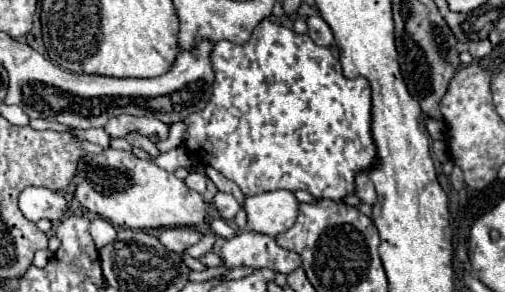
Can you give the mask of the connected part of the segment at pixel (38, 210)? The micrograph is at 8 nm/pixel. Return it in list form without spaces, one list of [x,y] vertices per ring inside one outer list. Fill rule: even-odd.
[[[27,187],[19,195],[19,209],[33,223],[39,219],[59,221],[65,217],[67,207],[67,199],[61,193],[45,187]]]

